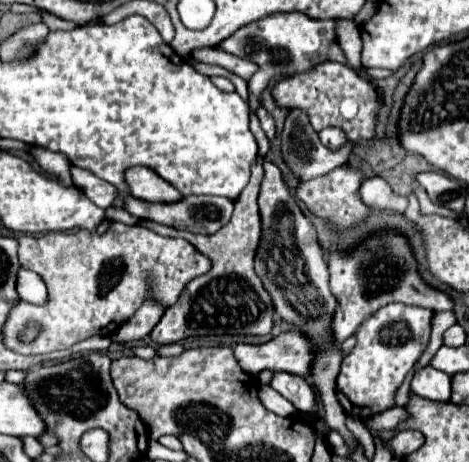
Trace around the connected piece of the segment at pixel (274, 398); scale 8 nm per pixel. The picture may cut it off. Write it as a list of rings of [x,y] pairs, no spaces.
[[[262,386],[258,390],[258,398],[262,400],[262,404],[270,412],[274,412],[278,416],[292,416],[292,414],[296,414],[296,408],[286,398],[282,398],[278,392],[274,392],[274,388],[270,388],[270,386]]]

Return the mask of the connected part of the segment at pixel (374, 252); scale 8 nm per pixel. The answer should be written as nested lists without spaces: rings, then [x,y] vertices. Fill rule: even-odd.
[[[384,232],[368,240],[366,244],[356,248],[352,254],[332,252],[328,256],[328,270],[330,290],[334,292],[336,302],[338,302],[332,322],[336,344],[342,344],[348,336],[356,332],[362,320],[366,320],[370,314],[374,314],[376,310],[380,310],[382,306],[390,302],[420,306],[420,308],[428,308],[434,312],[452,310],[452,302],[448,294],[432,290],[420,280],[418,270],[416,270],[416,260],[408,248],[408,242],[394,232]]]

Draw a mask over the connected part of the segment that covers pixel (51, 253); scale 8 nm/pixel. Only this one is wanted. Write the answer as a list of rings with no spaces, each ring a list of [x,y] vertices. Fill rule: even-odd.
[[[104,220],[90,232],[76,230],[18,236],[18,260],[24,268],[42,276],[50,296],[48,304],[38,306],[18,300],[10,310],[2,328],[4,344],[18,354],[64,350],[94,334],[112,336],[122,322],[132,318],[148,296],[154,296],[168,308],[178,300],[182,288],[192,278],[206,274],[210,268],[210,260],[184,238],[164,238],[144,226],[124,226],[112,220]],[[28,322],[38,322],[42,332],[36,340],[24,344],[18,340],[18,332]]]

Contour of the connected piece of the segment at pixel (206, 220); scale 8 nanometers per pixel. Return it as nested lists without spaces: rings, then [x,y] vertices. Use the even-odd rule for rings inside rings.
[[[126,196],[122,200],[122,206],[130,214],[136,214],[136,216],[138,216],[138,204],[144,204],[146,218],[152,220],[152,222],[160,222],[160,224],[166,224],[166,226],[172,226],[172,228],[184,228],[184,230],[192,230],[192,232],[208,232],[208,234],[222,228],[230,220],[230,214],[234,210],[234,202],[230,202],[226,198],[220,198],[220,196],[198,196],[198,198],[184,196],[184,200],[176,200],[174,204],[144,202],[144,200],[138,200],[134,196]]]

